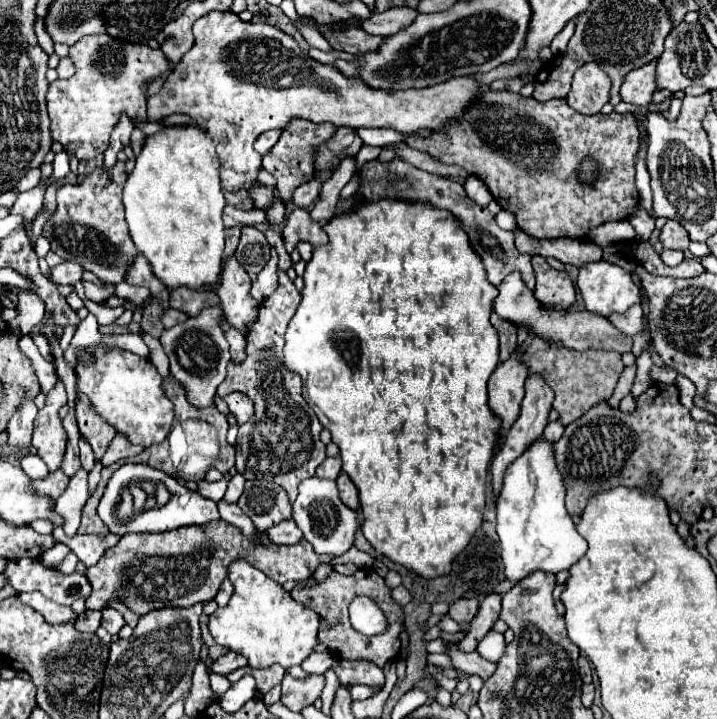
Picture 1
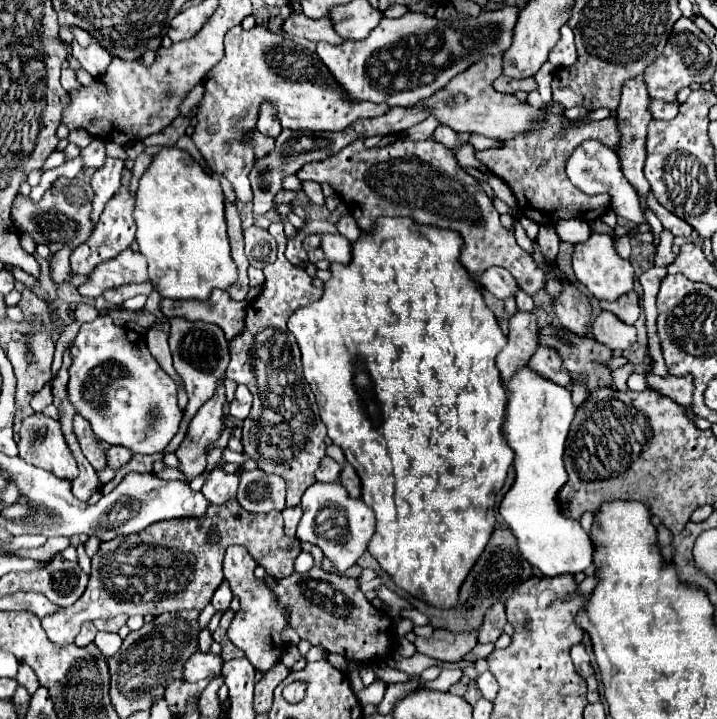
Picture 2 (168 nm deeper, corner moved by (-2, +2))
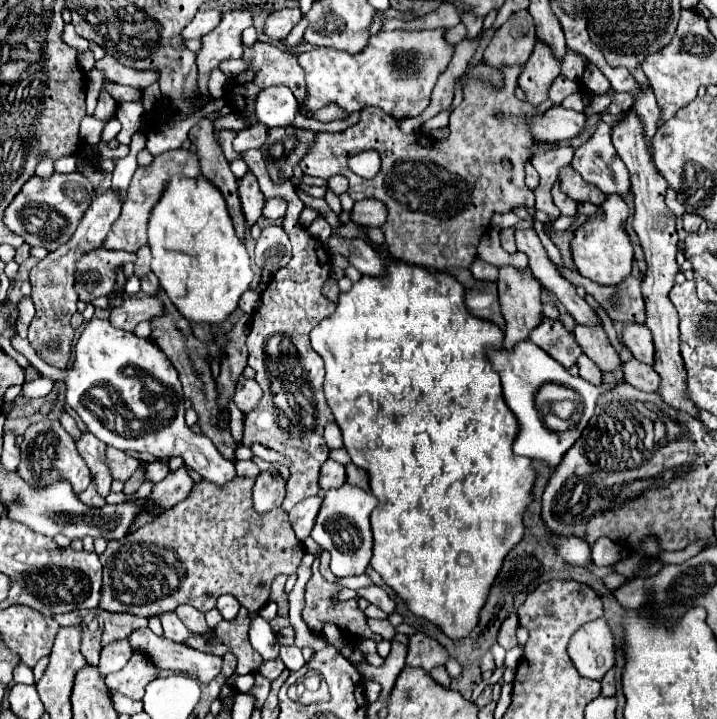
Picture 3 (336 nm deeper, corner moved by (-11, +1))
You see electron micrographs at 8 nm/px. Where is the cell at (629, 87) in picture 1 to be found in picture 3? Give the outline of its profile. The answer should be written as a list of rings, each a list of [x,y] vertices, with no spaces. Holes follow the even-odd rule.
[[[634,111],[628,113],[626,119],[614,125],[612,129],[612,143],[620,155],[620,159],[626,163],[630,171],[630,183],[632,183],[632,193],[634,193],[634,219],[632,227],[640,239],[640,245],[644,249],[644,259],[648,263],[646,275],[642,279],[642,293],[646,301],[646,327],[654,335],[654,347],[656,347],[656,363],[654,371],[660,375],[660,387],[658,395],[668,403],[670,407],[682,409],[690,413],[692,417],[698,417],[700,409],[696,403],[692,403],[688,395],[688,385],[686,385],[686,371],[684,371],[684,361],[680,355],[680,331],[678,331],[678,313],[674,305],[668,299],[668,293],[674,285],[674,277],[678,273],[678,263],[676,263],[676,253],[678,253],[678,235],[676,235],[676,215],[666,207],[664,203],[664,193],[666,193],[666,179],[656,171],[648,145],[644,141],[644,129],[640,119],[636,117]]]

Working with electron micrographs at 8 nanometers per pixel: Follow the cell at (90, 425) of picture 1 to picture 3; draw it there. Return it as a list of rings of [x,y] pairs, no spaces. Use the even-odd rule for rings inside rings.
[[[82,433],[76,447],[92,471],[92,479],[96,483],[98,495],[106,497],[110,493],[110,483],[112,483],[112,477],[106,465],[106,445],[100,443],[100,439],[96,439],[92,433]]]

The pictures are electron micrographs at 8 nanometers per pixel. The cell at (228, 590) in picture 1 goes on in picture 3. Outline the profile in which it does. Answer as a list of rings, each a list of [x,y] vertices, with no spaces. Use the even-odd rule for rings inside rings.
[[[220,595],[220,599],[218,599],[218,603],[216,603],[216,609],[220,611],[220,615],[226,619],[226,621],[232,621],[232,619],[236,619],[236,615],[238,615],[238,609],[240,609],[240,603],[236,601],[236,597],[234,595]]]

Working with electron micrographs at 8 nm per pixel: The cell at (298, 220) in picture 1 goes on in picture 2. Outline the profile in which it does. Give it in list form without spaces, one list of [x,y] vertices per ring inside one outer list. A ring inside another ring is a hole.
[[[323,234],[321,248],[329,262],[347,264],[351,260],[351,242],[341,234]]]

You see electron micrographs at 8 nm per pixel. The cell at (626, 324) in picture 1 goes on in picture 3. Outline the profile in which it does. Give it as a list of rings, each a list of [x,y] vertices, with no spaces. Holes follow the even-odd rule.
[[[576,273],[574,279],[568,279],[574,285],[582,285],[588,295],[592,295],[612,321],[622,323],[644,323],[644,299],[640,291],[640,279],[628,277],[620,285],[598,285]]]

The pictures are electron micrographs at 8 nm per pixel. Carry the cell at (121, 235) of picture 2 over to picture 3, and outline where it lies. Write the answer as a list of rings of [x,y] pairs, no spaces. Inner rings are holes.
[[[174,149],[174,151],[166,151],[162,155],[158,155],[154,159],[152,165],[148,167],[138,167],[136,173],[134,173],[134,179],[132,179],[132,185],[128,189],[128,199],[126,203],[122,205],[122,213],[118,217],[118,221],[112,225],[110,229],[110,235],[106,237],[104,241],[104,247],[106,249],[122,249],[122,251],[130,251],[130,253],[136,253],[146,241],[148,241],[148,235],[146,235],[146,229],[148,229],[148,219],[150,219],[150,211],[152,207],[160,201],[162,197],[162,191],[164,191],[164,185],[168,183],[168,179],[172,175],[182,175],[182,177],[198,177],[202,171],[200,171],[200,163],[198,163],[198,155],[192,151],[192,149]]]

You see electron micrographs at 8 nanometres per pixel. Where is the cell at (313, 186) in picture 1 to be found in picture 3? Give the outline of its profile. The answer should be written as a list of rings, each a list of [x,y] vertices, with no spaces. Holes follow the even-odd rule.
[[[266,199],[264,203],[264,209],[262,209],[262,215],[266,219],[282,219],[284,217],[284,211],[286,211],[286,203],[282,199]]]

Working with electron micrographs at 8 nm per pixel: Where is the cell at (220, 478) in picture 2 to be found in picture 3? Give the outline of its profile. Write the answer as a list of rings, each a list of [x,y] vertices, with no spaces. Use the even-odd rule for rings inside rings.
[[[92,319],[86,323],[76,343],[74,367],[70,371],[62,371],[60,381],[66,383],[66,403],[80,415],[88,431],[96,435],[102,443],[116,447],[120,451],[152,453],[158,459],[180,455],[186,465],[198,471],[204,479],[218,485],[232,481],[236,477],[234,463],[224,459],[206,435],[192,433],[184,423],[184,397],[178,371],[174,369],[170,359],[160,351],[160,347],[150,339],[140,339],[130,331],[116,329],[110,325],[110,321]]]

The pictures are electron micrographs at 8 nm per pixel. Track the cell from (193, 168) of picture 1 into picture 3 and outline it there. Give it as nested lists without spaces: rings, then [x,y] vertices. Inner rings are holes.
[[[174,175],[168,181],[162,199],[152,209],[152,217],[148,223],[148,243],[152,249],[152,273],[158,277],[172,305],[180,311],[184,319],[192,323],[224,323],[238,307],[242,293],[248,291],[252,283],[248,251],[234,233],[226,203],[220,191],[216,191],[216,187],[212,187],[212,183],[208,183],[208,179],[204,179],[202,175],[196,179]]]

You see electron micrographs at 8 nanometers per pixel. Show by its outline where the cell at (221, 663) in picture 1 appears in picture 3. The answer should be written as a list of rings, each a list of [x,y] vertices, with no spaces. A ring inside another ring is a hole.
[[[136,629],[128,635],[132,651],[140,651],[158,669],[172,669],[192,673],[198,681],[212,681],[222,669],[222,657],[196,651],[184,643],[174,643],[166,637],[154,635],[150,629]]]

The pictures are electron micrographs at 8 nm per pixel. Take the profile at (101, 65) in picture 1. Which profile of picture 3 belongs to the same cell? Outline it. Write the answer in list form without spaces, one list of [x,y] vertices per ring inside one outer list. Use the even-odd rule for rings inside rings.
[[[248,9],[228,11],[222,15],[220,25],[202,37],[202,49],[196,53],[198,85],[202,99],[208,101],[208,75],[224,59],[240,59],[244,53],[242,31],[252,25],[252,13]]]

